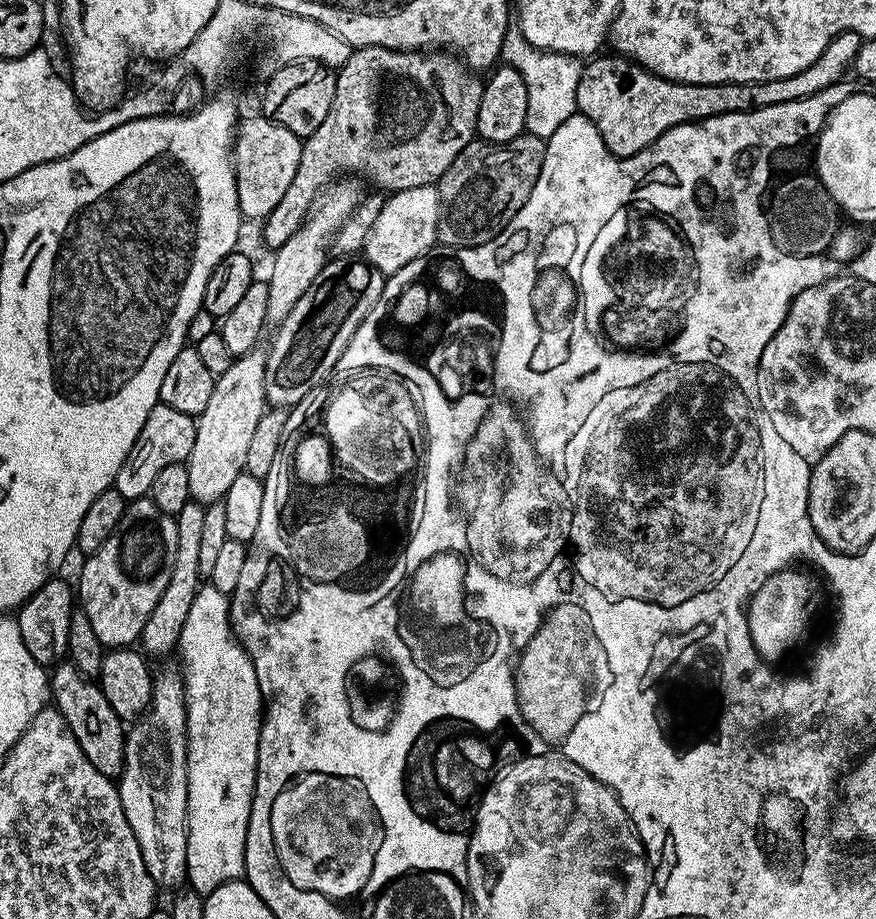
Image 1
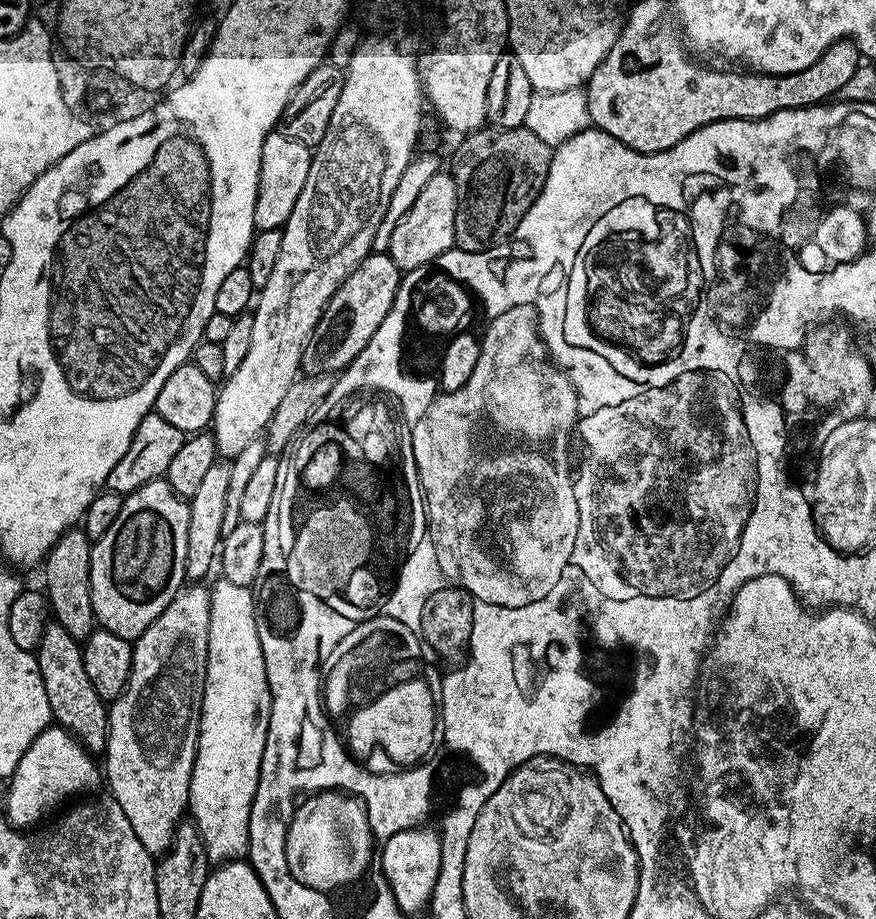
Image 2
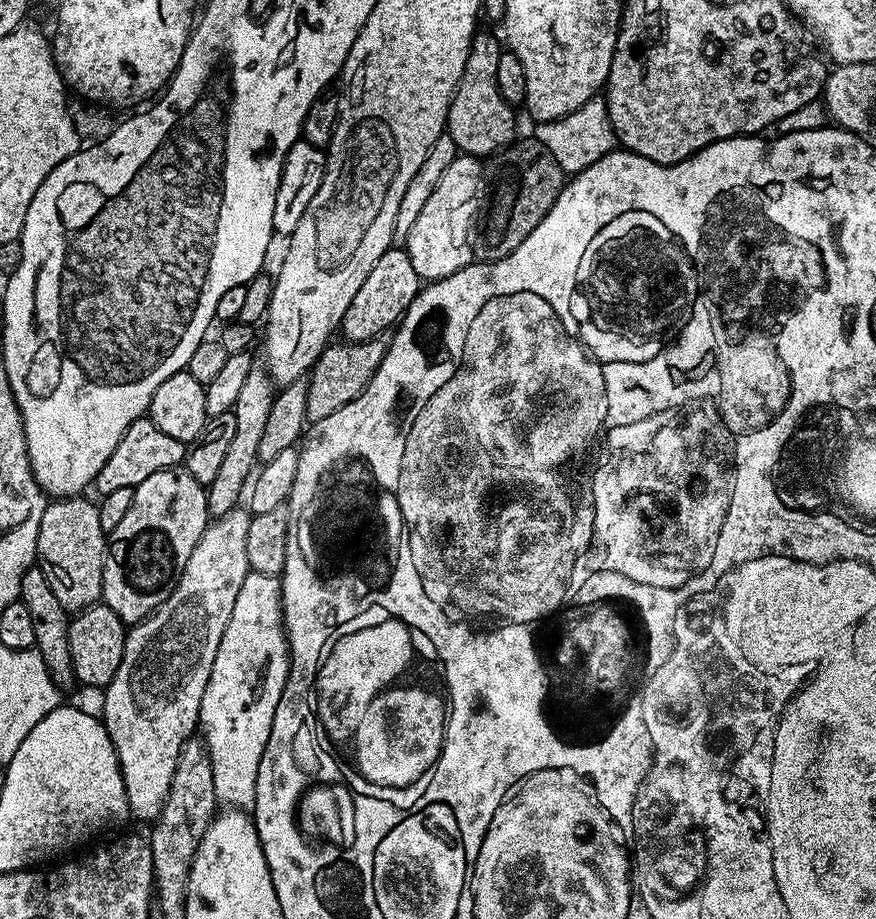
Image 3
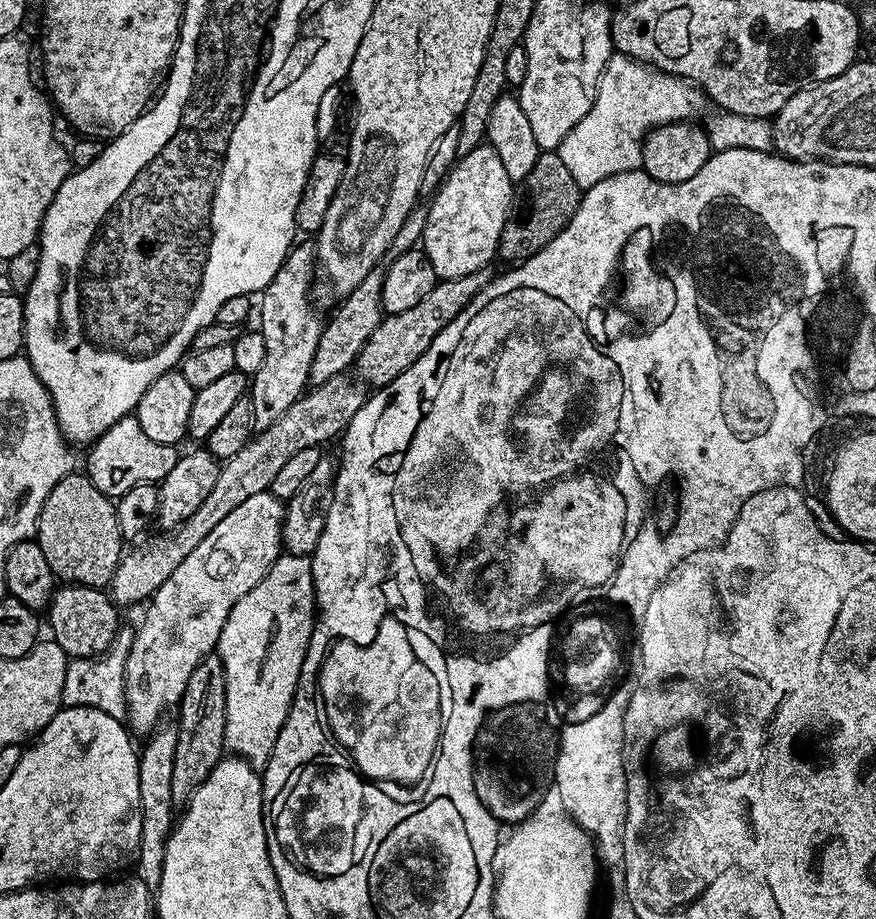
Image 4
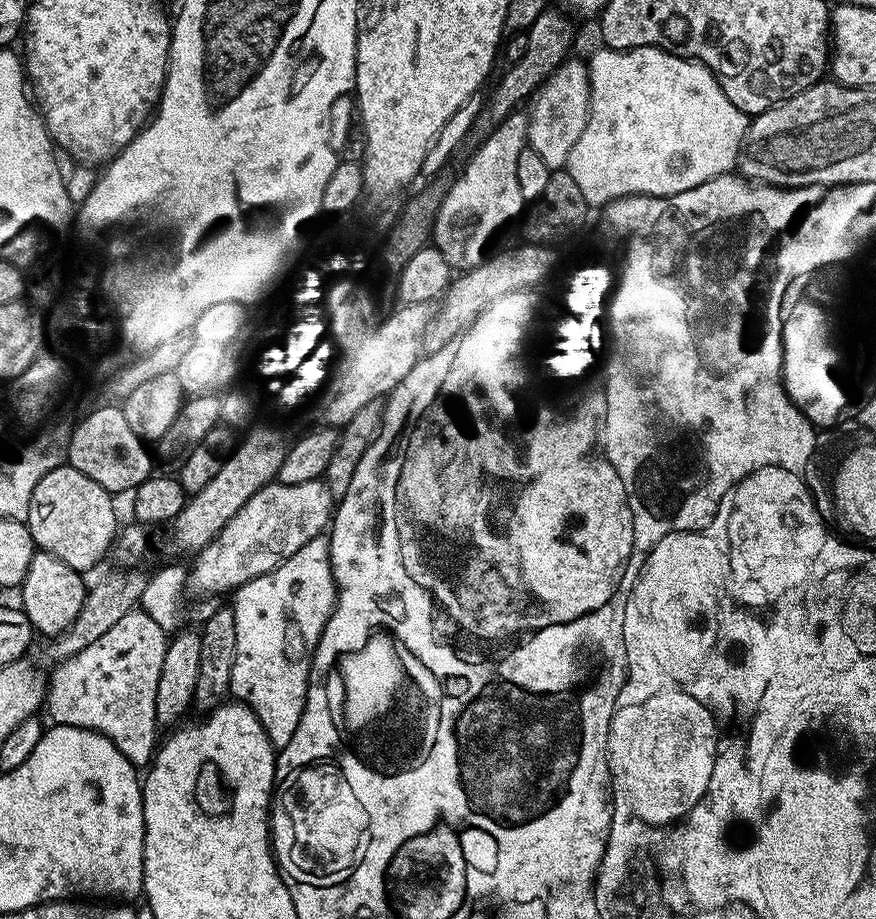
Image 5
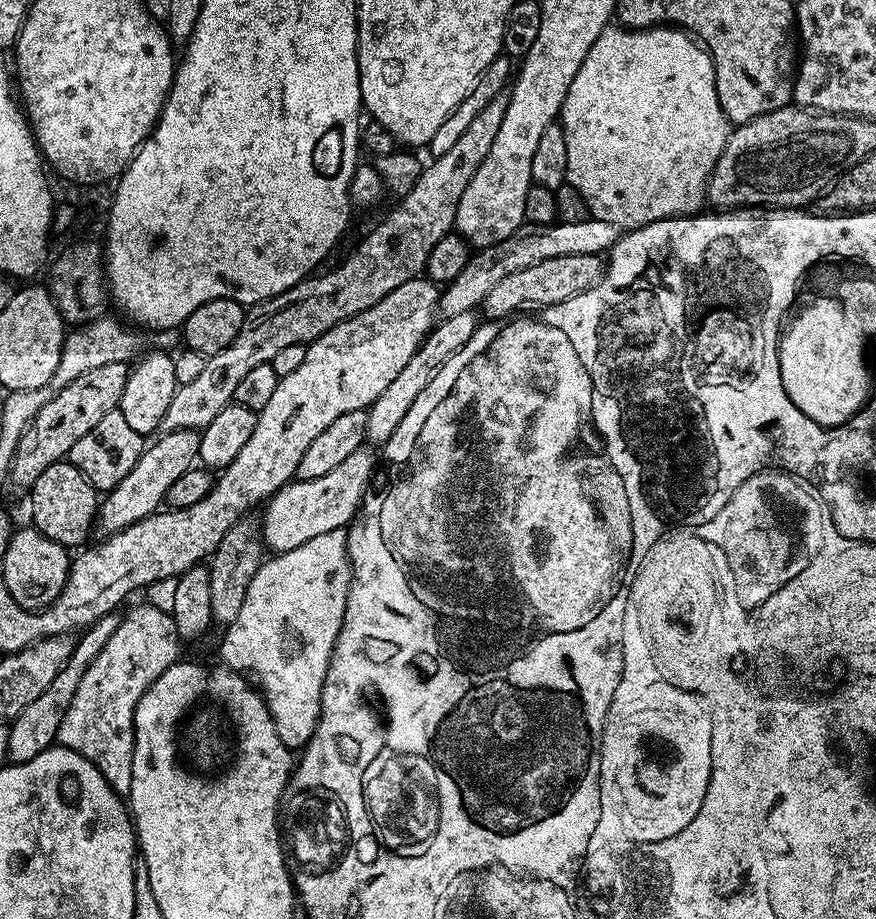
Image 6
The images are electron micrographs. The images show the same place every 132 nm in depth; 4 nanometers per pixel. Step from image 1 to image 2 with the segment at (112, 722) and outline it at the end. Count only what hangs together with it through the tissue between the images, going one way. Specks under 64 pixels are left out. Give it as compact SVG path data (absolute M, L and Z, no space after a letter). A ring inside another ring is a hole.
M49 622L40 639L40 646L35 649L34 655L38 662L38 670L42 674L42 686L46 686L46 698L50 698L50 710L52 711L53 721L59 727L65 728L87 752L93 754L103 753L108 747L109 705L100 697L98 690L94 690L90 677L86 675L84 650L81 641L75 640L62 625Z

